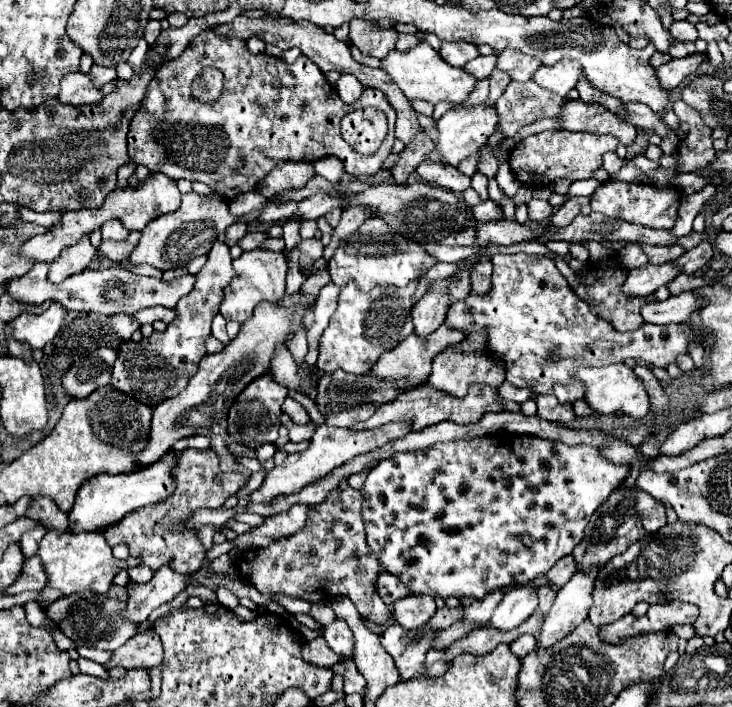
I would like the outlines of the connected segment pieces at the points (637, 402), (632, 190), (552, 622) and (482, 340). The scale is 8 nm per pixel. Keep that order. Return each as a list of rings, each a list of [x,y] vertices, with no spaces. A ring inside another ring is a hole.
[[[610,364],[604,368],[580,368],[580,380],[586,384],[586,402],[598,414],[616,414],[622,412],[630,418],[644,418],[648,414],[648,394],[644,390],[642,380],[634,374],[634,370],[626,364]]]
[[[610,180],[604,186],[600,186],[592,200],[590,208],[594,212],[600,212],[610,218],[620,218],[632,224],[648,226],[648,228],[674,228],[676,218],[678,218],[678,208],[680,208],[680,192],[678,188],[658,188],[654,184],[628,184],[628,182],[618,182]]]
[[[600,566],[584,568],[584,572],[574,572],[574,576],[558,590],[556,602],[546,614],[546,620],[538,634],[538,642],[542,646],[554,646],[588,618],[598,572]]]
[[[474,332],[470,334],[464,342],[452,344],[450,348],[446,348],[444,352],[440,352],[436,356],[436,360],[432,362],[432,374],[428,378],[428,382],[442,392],[454,394],[454,396],[466,396],[468,386],[470,384],[488,384],[492,388],[498,388],[504,382],[504,362],[496,360],[488,354],[488,334],[482,332]]]

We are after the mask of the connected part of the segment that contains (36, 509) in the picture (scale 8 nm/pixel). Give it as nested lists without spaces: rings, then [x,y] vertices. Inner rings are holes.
[[[34,496],[32,506],[28,506],[26,516],[32,520],[38,520],[42,524],[46,524],[48,528],[56,528],[56,530],[66,530],[68,528],[68,516],[54,504],[52,498],[46,496]]]

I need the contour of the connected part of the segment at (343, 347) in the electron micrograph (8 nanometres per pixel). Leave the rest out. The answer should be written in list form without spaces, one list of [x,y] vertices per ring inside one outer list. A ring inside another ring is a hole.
[[[412,282],[408,288],[374,288],[368,294],[360,292],[356,284],[344,286],[338,298],[338,308],[330,318],[328,328],[320,336],[320,356],[316,366],[320,366],[324,374],[334,370],[344,370],[350,374],[370,372],[384,352],[396,348],[396,344],[400,344],[400,340],[414,330],[410,320],[414,290],[416,282]]]

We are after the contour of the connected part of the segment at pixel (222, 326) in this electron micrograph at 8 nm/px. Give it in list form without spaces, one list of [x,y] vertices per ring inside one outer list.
[[[218,314],[212,321],[212,335],[221,341],[225,346],[230,342],[226,332],[226,320]]]

